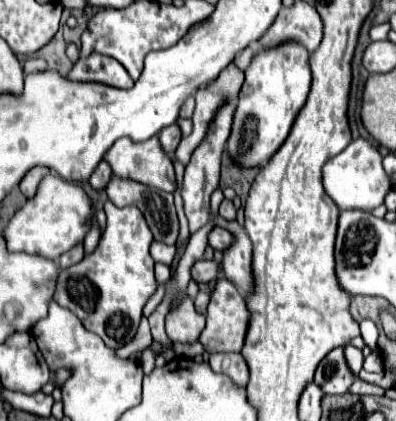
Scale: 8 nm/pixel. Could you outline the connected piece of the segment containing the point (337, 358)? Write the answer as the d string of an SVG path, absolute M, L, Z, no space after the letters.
M343 348L331 350L321 360L321 364L317 366L317 372L315 372L315 384L325 394L345 394L353 380L355 380L353 374L349 374L349 368L345 366Z

